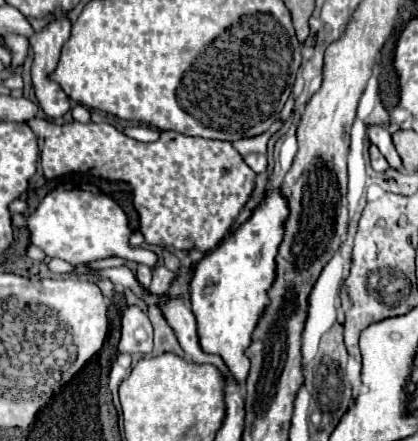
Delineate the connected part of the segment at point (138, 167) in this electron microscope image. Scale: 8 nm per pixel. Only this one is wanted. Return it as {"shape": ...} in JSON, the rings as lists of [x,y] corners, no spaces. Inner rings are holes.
{"shape":[[[33,118],[27,124],[37,136],[43,136],[41,168],[47,180],[81,172],[131,184],[135,192],[135,210],[141,222],[139,230],[147,244],[185,252],[213,250],[229,234],[255,186],[257,174],[243,162],[243,156],[231,142],[165,130],[159,140],[143,144],[127,138],[105,122],[71,122],[57,126],[51,120]]]}

